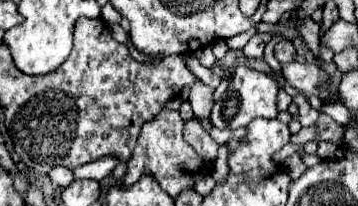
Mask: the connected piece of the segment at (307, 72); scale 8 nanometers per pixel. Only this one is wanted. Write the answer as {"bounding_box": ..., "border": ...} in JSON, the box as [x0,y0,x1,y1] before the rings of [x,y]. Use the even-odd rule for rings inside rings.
{"bounding_box":[281,62,329,102],"border":[[[289,62],[281,64],[285,80],[301,92],[309,92],[309,96],[317,94],[323,102],[329,96],[329,76],[317,66],[317,64],[301,64],[301,62]],[[321,80],[327,80],[325,86],[321,86]]]}

